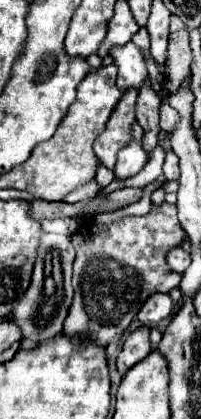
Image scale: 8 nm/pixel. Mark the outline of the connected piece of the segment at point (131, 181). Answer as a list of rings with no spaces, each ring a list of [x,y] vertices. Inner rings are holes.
[[[158,144],[152,152],[147,164],[137,175],[124,181],[117,181],[117,179],[115,179],[111,184],[109,184],[109,186],[102,188],[99,194],[107,194],[109,192],[113,192],[113,190],[124,187],[143,188],[163,174],[162,165],[164,163],[164,159],[164,149],[160,144]]]

